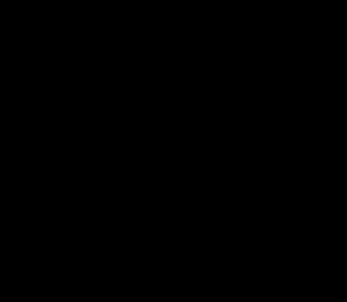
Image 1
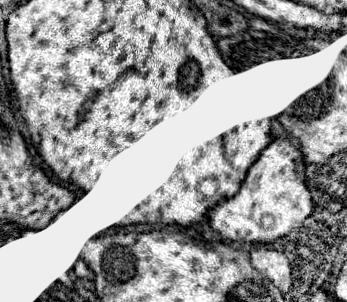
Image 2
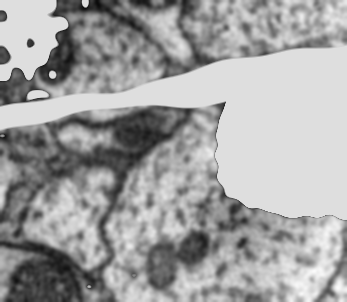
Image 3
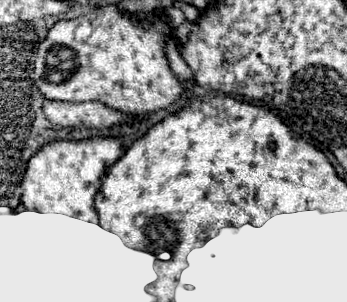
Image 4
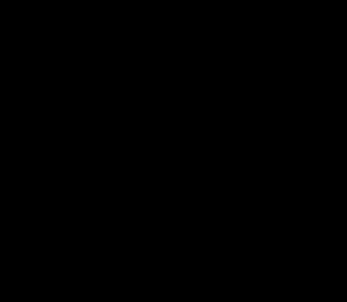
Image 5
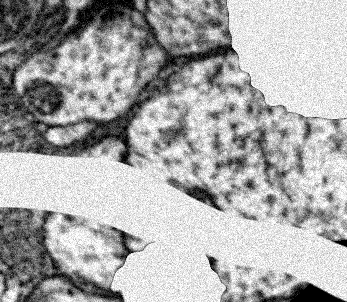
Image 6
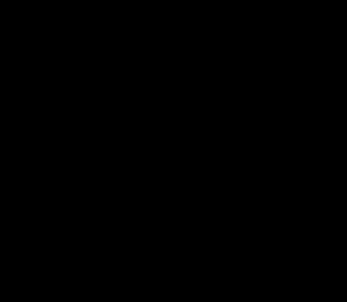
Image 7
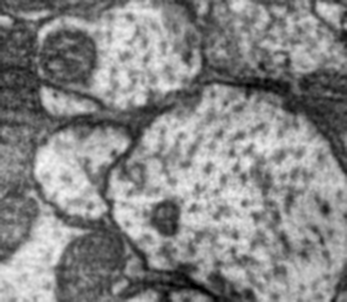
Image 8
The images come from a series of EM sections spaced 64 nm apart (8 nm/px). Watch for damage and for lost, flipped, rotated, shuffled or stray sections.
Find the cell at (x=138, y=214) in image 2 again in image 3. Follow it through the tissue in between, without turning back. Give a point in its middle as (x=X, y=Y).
(x=221, y=227)

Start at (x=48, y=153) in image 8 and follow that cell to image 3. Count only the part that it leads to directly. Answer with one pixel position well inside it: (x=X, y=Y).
(x=65, y=217)

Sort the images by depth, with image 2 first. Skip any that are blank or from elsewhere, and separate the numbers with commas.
2, 8, 6, 4, 3

